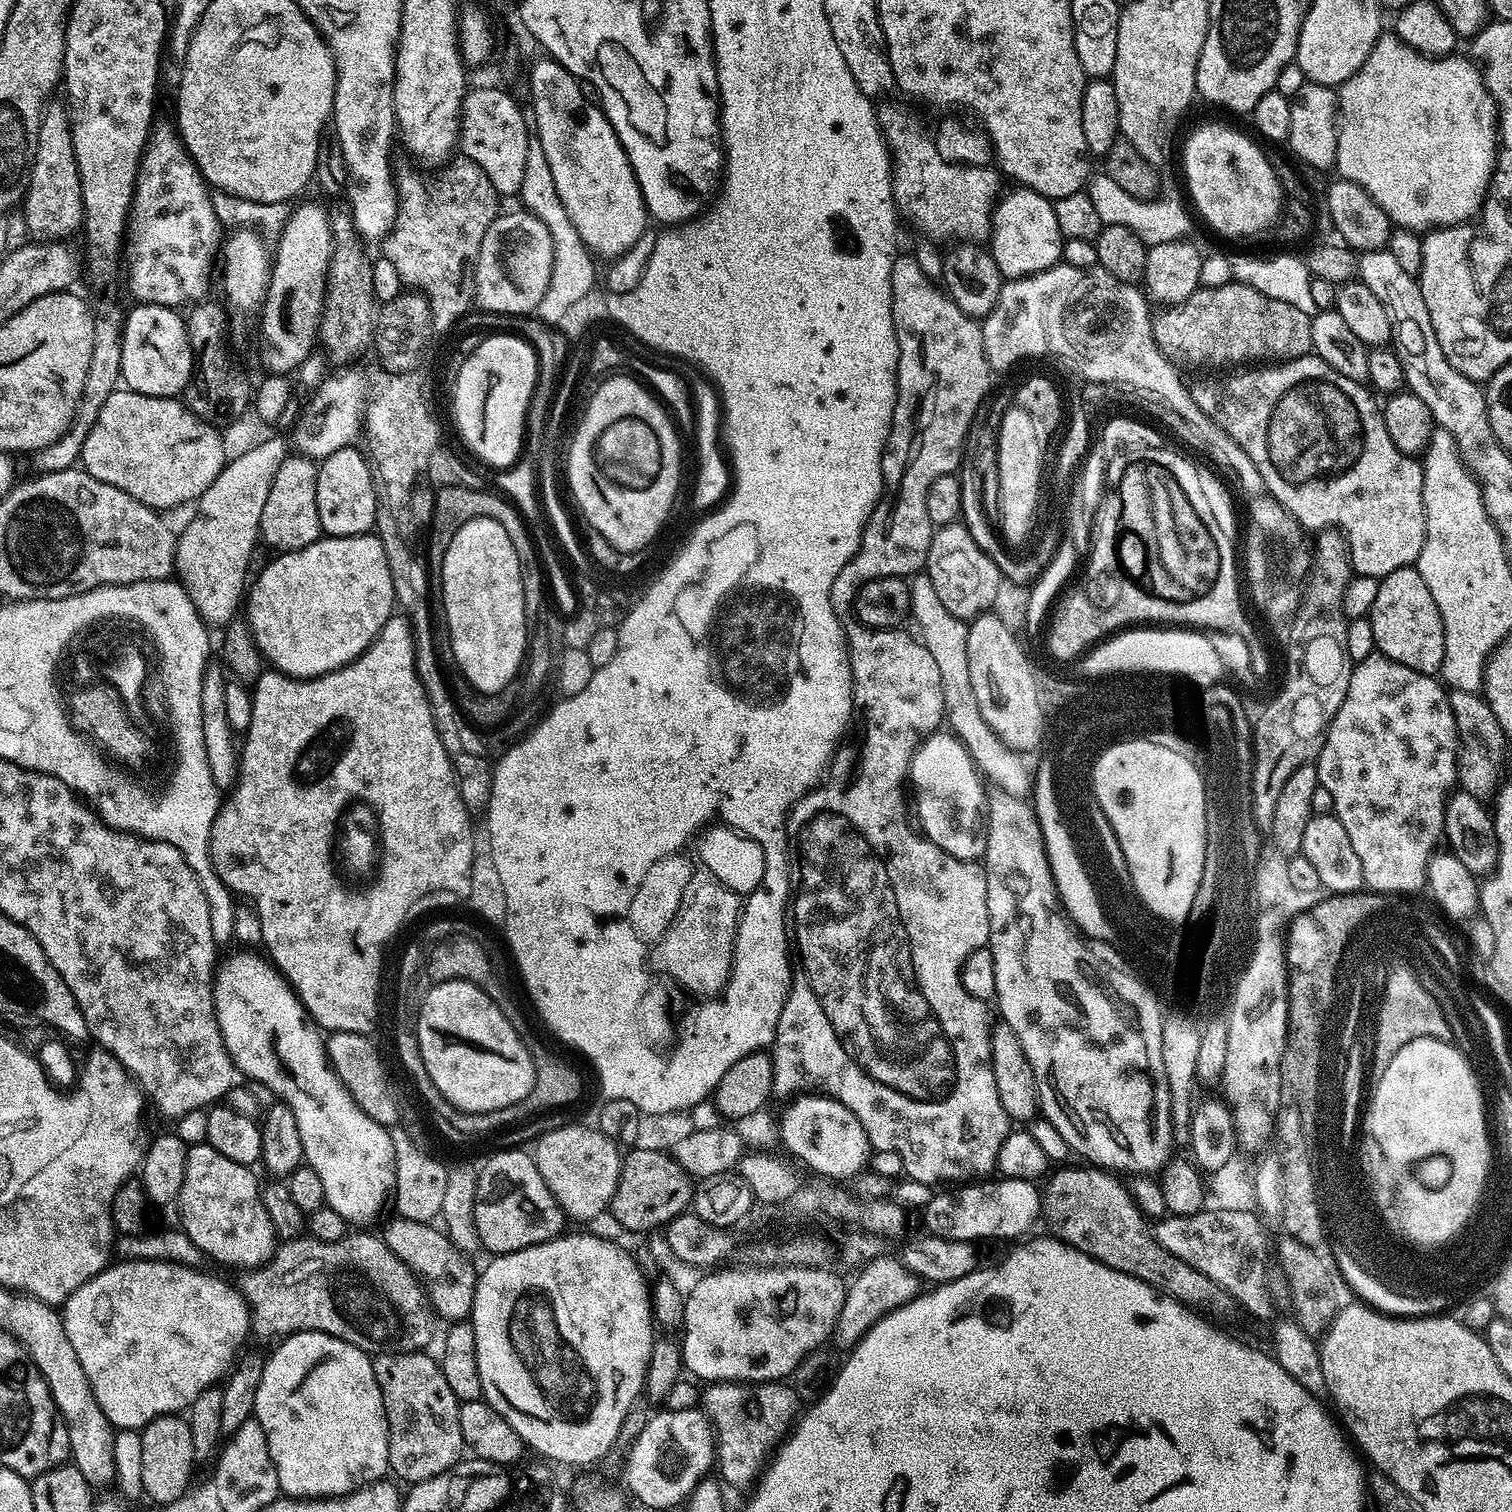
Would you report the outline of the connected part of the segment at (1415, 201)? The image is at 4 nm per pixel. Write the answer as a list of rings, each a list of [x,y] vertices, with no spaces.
[[[1360,68],[1347,83],[1338,88],[1338,150],[1336,151],[1335,171],[1341,177],[1368,192],[1389,216],[1393,225],[1413,230],[1431,230],[1437,226],[1463,224],[1471,221],[1481,211],[1492,172],[1496,169],[1498,151],[1498,113],[1496,102],[1484,85],[1483,75],[1477,72],[1364,72]]]

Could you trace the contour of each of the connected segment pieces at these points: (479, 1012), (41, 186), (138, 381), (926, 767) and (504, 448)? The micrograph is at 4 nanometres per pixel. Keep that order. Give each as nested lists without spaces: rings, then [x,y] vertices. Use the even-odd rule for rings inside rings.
[[[470,981],[432,985],[415,1013],[414,1027],[434,1086],[463,1112],[498,1111],[526,1098],[535,1082],[534,1062],[495,1002]]]
[[[49,99],[40,113],[38,146],[32,163],[32,177],[28,179],[28,191],[22,201],[24,224],[40,238],[68,238],[75,228],[84,222],[84,203],[80,193],[80,175],[74,158],[72,121],[63,103]]]
[[[161,304],[135,305],[133,312],[124,317],[122,338],[123,383],[131,391],[147,396],[179,397],[189,387],[192,379],[192,346],[188,336],[188,325],[183,315],[174,308]]]
[[[937,730],[921,739],[910,765],[910,788],[916,791],[916,816],[920,819],[923,835],[938,845],[946,854],[958,860],[976,862],[984,855],[988,825],[986,823],[985,781],[978,771],[972,755],[964,749],[964,743],[948,730]]]
[[[516,334],[489,340],[488,345],[476,352],[461,373],[457,404],[453,406],[451,415],[465,446],[478,459],[493,464],[496,470],[509,469],[522,456],[527,414],[524,405],[531,402],[536,382],[536,351]]]

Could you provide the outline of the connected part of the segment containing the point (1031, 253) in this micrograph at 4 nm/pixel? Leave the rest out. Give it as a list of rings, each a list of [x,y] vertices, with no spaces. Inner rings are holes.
[[[1016,186],[1013,189],[1013,192],[1005,191],[992,210],[990,251],[1000,275],[1005,278],[1033,276],[1061,263],[1066,239],[1059,230],[1053,201],[1032,188]]]

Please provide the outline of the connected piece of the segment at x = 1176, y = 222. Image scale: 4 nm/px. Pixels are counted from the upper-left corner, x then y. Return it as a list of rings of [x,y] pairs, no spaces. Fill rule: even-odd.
[[[1103,174],[1093,175],[1086,185],[1086,193],[1095,209],[1102,224],[1113,224],[1114,226],[1126,226],[1138,234],[1145,244],[1161,244],[1162,242],[1174,242],[1183,240],[1189,235],[1188,227],[1192,220],[1188,212],[1176,200],[1160,200],[1161,198],[1140,199],[1134,194],[1128,194],[1122,190],[1122,186],[1114,183],[1114,178]]]

